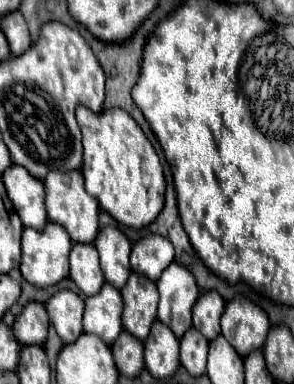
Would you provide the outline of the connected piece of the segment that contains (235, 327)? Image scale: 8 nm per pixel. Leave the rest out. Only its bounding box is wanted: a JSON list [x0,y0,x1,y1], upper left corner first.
[222,297,268,357]

